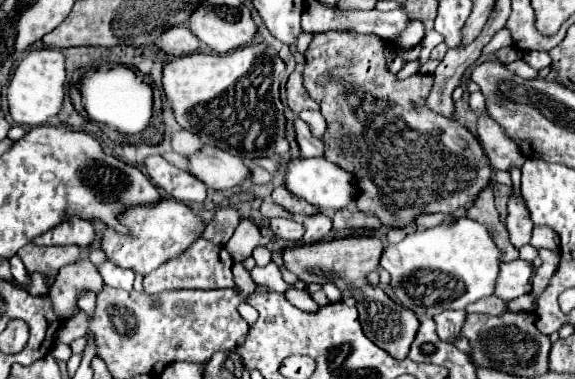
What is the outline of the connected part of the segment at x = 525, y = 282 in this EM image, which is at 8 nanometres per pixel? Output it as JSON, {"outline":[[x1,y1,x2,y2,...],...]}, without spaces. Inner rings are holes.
{"outline":[[515,260,515,262,507,262,501,264,499,268,499,276,495,282,495,296,509,302,515,300,523,294,531,292,531,276,533,276,535,268,531,262,525,260]]}

